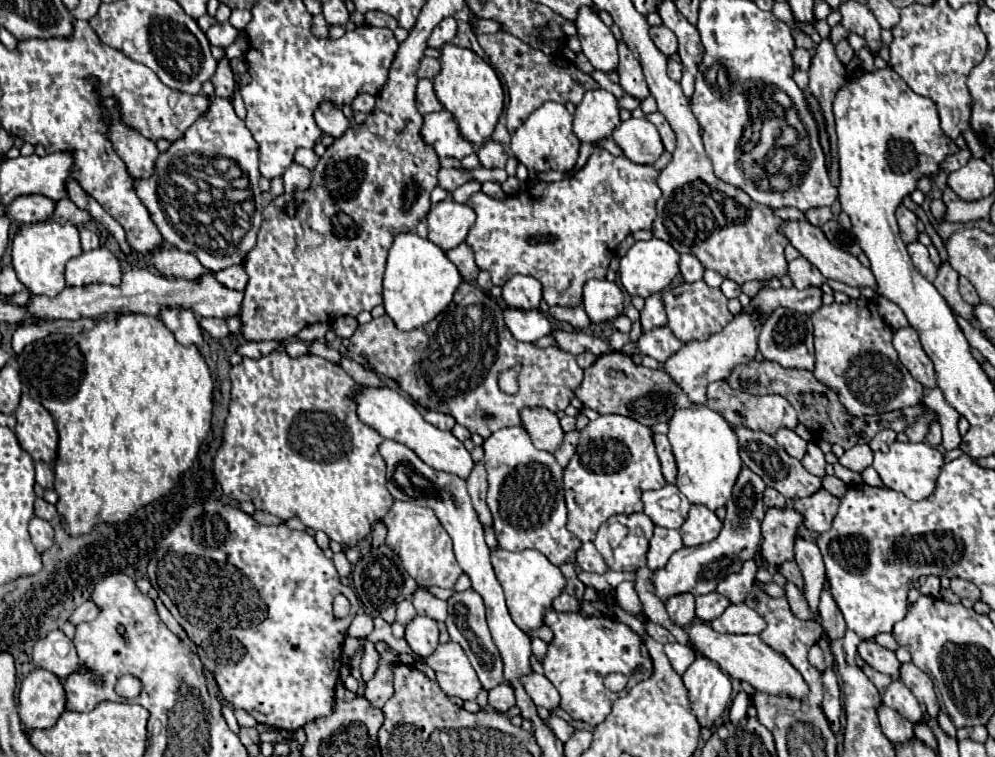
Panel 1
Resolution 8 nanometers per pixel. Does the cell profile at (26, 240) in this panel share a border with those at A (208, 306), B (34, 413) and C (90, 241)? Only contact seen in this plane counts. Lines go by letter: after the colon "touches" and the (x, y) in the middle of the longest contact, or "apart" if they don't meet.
A: touches (49, 296)
B: apart
C: touches (80, 239)

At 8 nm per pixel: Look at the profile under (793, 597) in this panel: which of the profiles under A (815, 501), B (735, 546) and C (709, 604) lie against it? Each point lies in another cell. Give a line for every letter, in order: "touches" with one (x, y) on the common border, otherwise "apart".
A: apart
B: apart
C: apart

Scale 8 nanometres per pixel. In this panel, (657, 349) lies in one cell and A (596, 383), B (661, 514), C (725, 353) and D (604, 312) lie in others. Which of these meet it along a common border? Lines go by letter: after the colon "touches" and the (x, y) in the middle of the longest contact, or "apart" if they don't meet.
A: touches (625, 353)
B: apart
C: touches (671, 356)
D: apart

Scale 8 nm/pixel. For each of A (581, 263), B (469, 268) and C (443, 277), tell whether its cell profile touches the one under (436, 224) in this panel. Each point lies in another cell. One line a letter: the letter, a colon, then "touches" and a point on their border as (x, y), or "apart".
A: touches (474, 222)
B: touches (454, 246)
C: touches (436, 245)

